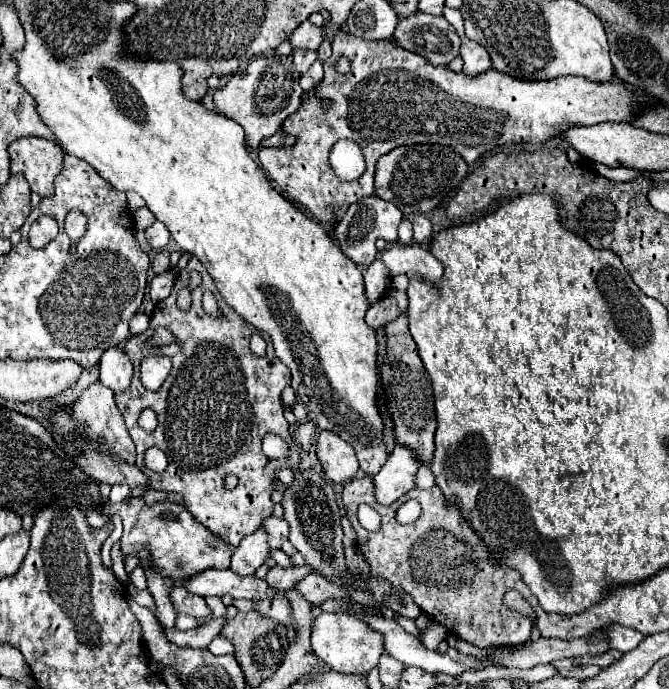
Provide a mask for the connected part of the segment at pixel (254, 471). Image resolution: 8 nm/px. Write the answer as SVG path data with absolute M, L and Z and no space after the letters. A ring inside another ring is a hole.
M192 256L188 266L178 274L172 294L166 300L156 304L152 320L150 320L150 328L144 334L130 338L124 344L124 352L130 358L130 362L134 364L134 378L132 378L132 384L128 386L128 390L124 390L122 394L116 394L116 406L122 412L128 432L136 444L136 452L138 452L136 464L144 464L144 450L150 446L158 446L168 456L168 468L162 474L156 474L156 472L150 472L144 468L144 474L150 476L150 486L156 490L168 490L168 492L182 494L185 508L208 530L218 534L220 538L228 540L228 544L234 548L240 544L240 540L244 536L252 534L262 524L262 520L272 516L272 508L274 508L274 502L272 502L274 484L272 482L276 480L276 470L282 466L292 468L292 466L300 464L300 450L290 434L290 424L284 418L284 404L280 400L280 392L290 384L290 370L286 368L286 364L282 364L278 360L272 346L268 346L264 356L256 356L250 350L250 336L254 332L258 332L258 328L254 328L252 324L246 324L246 320L242 320L242 316L238 316L222 300L214 280L206 272L204 264ZM190 270L198 270L202 274L202 286L192 290L190 310L180 310L176 304L176 298L178 298L178 292L188 286ZM204 288L210 288L214 292L214 296L226 316L224 320L210 318L202 310ZM160 326L168 328L172 332L172 336L176 338L176 342L166 344L166 346L150 346L148 338L152 338ZM146 356L170 356L172 358L172 372L166 378L166 382L162 384L160 392L148 392L140 382L140 360ZM142 408L152 408L158 416L158 428L152 434L144 432L136 424L136 418ZM266 432L282 436L284 442L290 446L290 456L284 462L268 460L262 454L260 442ZM228 474L238 474L238 486L234 490L226 490L226 486L224 486L224 478Z

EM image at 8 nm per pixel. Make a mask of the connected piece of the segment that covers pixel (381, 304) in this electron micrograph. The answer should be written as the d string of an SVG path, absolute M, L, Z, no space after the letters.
M384 296L382 300L378 300L368 312L366 312L366 324L370 324L372 328L382 328L382 326L386 326L388 322L392 322L392 320L396 320L398 316L402 316L402 314L406 314L406 312L402 312L400 308L398 308L398 304L390 298L390 296Z

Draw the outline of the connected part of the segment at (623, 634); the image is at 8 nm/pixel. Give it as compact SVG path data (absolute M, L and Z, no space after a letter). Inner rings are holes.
M610 624L608 632L610 632L610 648L616 648L620 652L630 652L636 648L636 644L640 644L644 640L642 632L620 626L620 624Z

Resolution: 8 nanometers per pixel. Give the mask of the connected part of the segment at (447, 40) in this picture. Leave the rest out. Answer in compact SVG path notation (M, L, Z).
M416 12L410 18L400 18L394 38L414 54L424 56L432 64L450 64L460 52L460 36L444 16Z

